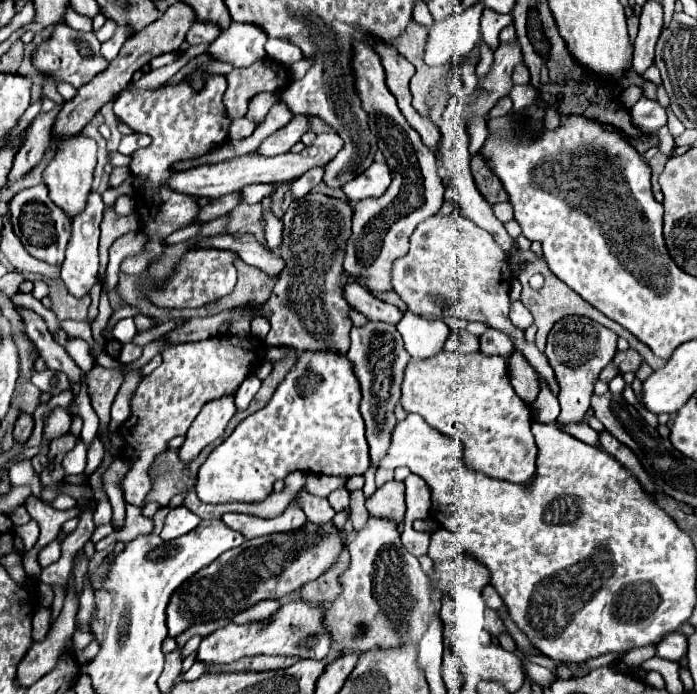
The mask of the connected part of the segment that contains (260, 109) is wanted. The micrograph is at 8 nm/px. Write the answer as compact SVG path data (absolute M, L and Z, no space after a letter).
M259 93L259 95L255 95L251 99L251 103L249 103L249 109L245 113L245 119L261 125L265 121L265 117L267 117L267 111L277 101L279 101L279 95L277 93Z

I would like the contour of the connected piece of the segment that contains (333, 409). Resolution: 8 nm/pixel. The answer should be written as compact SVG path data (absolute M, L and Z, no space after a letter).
M301 351L293 369L275 389L269 403L257 413L243 419L235 431L207 457L199 467L195 493L203 503L257 503L273 493L273 483L285 479L291 471L323 473L323 475L363 475L371 457L367 453L367 439L363 417L359 412L361 385L347 355L337 351Z

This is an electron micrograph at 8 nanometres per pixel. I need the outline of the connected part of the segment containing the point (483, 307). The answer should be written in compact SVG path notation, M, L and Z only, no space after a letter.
M433 215L417 225L409 237L409 245L409 253L393 261L391 285L415 315L483 321L499 331L507 331L515 339L515 349L521 351L539 377L551 385L551 391L559 391L547 357L535 345L525 343L523 331L509 321L513 271L509 257L489 231L463 215Z

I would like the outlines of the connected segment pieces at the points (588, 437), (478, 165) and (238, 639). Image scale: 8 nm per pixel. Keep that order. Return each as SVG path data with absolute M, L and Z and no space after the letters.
M579 423L579 425L575 425L575 427L561 427L561 429L567 431L567 433L571 433L573 437L579 437L579 441L583 441L583 443L591 443L591 445L597 447L597 443L595 443L597 431L593 431L587 423Z
M481 153L471 159L471 175L477 183L477 189L483 193L483 197L491 205L507 201L507 191L503 191L503 185L499 183L499 179L495 179L495 175L491 175L491 171L487 171L487 165L483 163Z
M291 599L285 601L279 611L257 623L229 623L211 635L203 637L199 649L197 649L197 659L205 663L231 663L241 657L251 657L251 655L297 655L299 659L323 659L329 655L333 637L331 633L323 627L323 617L327 611L327 603L311 603L305 599Z

